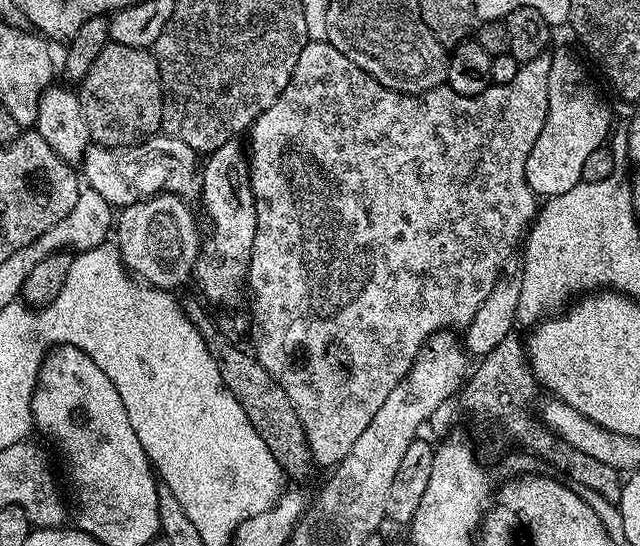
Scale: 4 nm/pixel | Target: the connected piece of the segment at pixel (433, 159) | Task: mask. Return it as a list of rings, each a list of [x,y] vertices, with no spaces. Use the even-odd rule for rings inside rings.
[[[309,41],[302,48],[302,56],[298,56],[298,64],[294,64],[294,76],[290,76],[290,84],[286,84],[286,88],[282,88],[282,96],[278,96],[278,100],[274,100],[274,104],[270,104],[270,108],[266,108],[266,112],[259,114],[256,121],[252,123],[250,127],[252,150],[250,146],[246,157],[250,184],[254,192],[254,204],[256,205],[256,235],[254,236],[252,259],[248,265],[246,286],[247,289],[252,289],[252,338],[256,341],[254,353],[262,364],[262,368],[266,368],[266,372],[270,372],[270,376],[274,376],[274,380],[278,380],[278,384],[282,384],[282,392],[286,392],[286,396],[290,396],[290,404],[294,404],[294,412],[298,412],[298,420],[302,420],[302,428],[306,432],[312,460],[317,467],[335,468],[350,452],[350,448],[354,448],[354,440],[358,440],[358,436],[362,436],[362,432],[366,432],[370,420],[374,420],[378,408],[382,408],[382,404],[385,403],[386,396],[390,396],[390,392],[394,392],[397,384],[407,376],[414,360],[420,354],[420,349],[427,344],[428,339],[433,334],[439,330],[457,328],[456,326],[466,328],[472,323],[478,308],[482,308],[482,300],[486,300],[486,296],[490,296],[494,284],[505,273],[504,265],[507,264],[508,257],[515,250],[517,253],[526,231],[531,227],[538,213],[538,195],[528,187],[526,180],[526,160],[530,156],[530,148],[534,148],[534,140],[538,140],[538,136],[542,136],[542,128],[546,124],[551,63],[552,59],[547,53],[539,54],[534,60],[521,65],[518,76],[514,76],[514,80],[510,80],[510,84],[492,86],[478,96],[458,96],[458,92],[451,90],[447,84],[421,94],[403,94],[378,84],[378,80],[374,80],[374,76],[370,76],[365,70],[358,68],[358,64],[354,64],[354,60],[346,60],[346,56],[342,56],[342,52],[338,52],[338,48],[334,48],[329,42]]]

